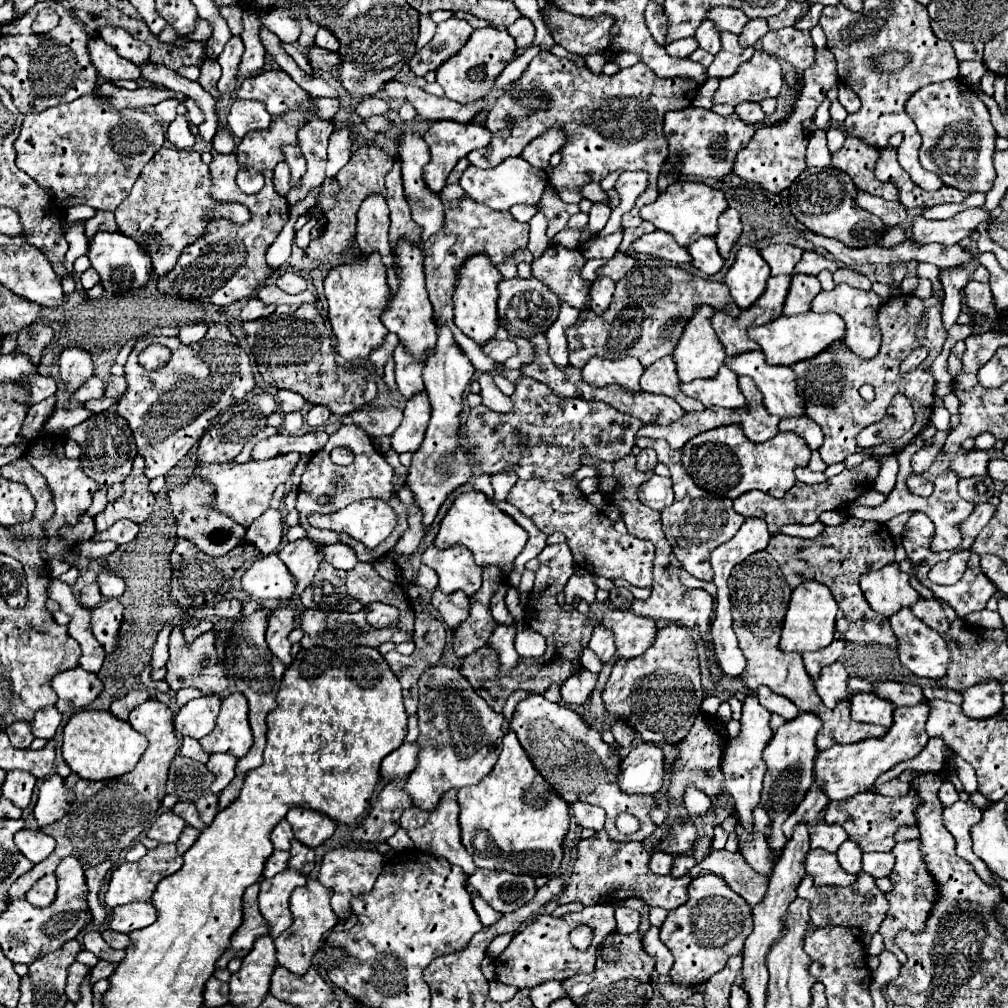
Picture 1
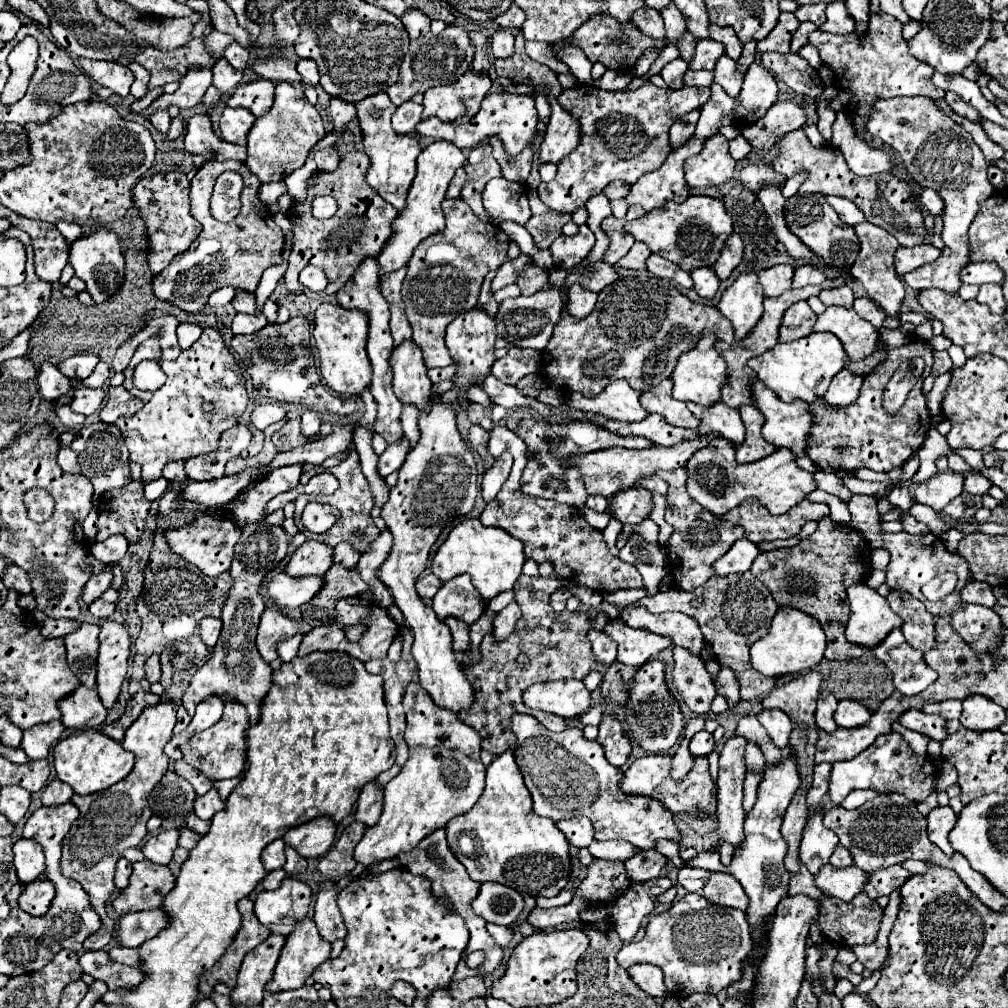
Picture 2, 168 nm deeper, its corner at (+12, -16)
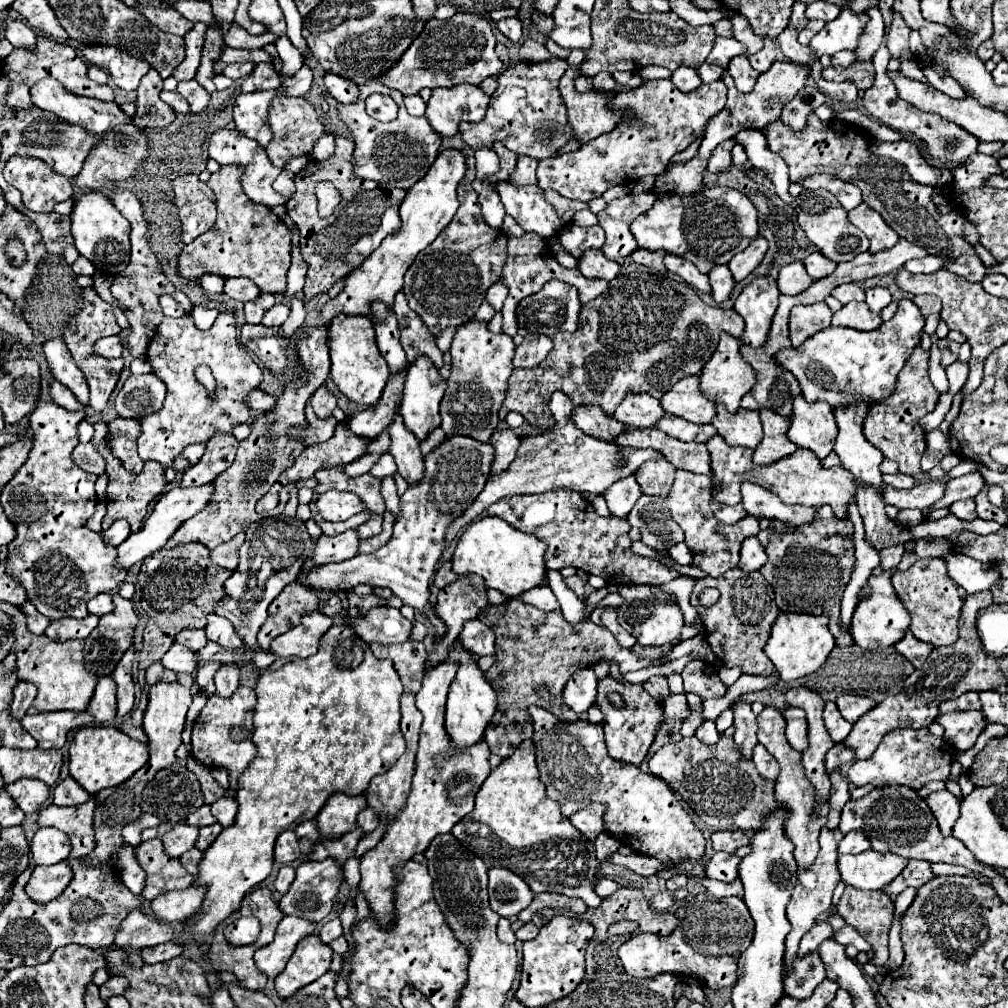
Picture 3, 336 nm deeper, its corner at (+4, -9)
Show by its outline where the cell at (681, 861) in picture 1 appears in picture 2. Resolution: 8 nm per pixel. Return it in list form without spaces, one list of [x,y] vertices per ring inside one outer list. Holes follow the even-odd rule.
[[[686,866],[686,868],[680,868],[678,872],[678,884],[682,884],[688,892],[702,892],[708,876],[710,876],[710,870]]]

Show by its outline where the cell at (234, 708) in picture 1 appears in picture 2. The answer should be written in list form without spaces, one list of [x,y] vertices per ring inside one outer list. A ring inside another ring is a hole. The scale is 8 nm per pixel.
[[[226,700],[220,722],[216,722],[212,728],[200,732],[200,736],[194,736],[188,742],[188,748],[184,748],[182,752],[184,760],[196,770],[204,772],[210,780],[240,776],[246,768],[246,728],[248,728],[246,708],[240,706],[240,702],[236,700]]]

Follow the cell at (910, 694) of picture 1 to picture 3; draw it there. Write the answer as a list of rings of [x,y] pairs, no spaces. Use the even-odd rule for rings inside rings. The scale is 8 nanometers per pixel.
[[[954,711],[938,715],[936,723],[944,727],[946,741],[962,751],[970,749],[986,727],[986,721],[980,711]]]

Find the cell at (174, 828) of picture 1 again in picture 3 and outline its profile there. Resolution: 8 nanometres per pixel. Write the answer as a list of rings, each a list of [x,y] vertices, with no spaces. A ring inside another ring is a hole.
[[[180,823],[162,837],[162,845],[170,857],[180,857],[182,853],[186,853],[186,849],[194,847],[196,839],[198,839],[198,827]]]

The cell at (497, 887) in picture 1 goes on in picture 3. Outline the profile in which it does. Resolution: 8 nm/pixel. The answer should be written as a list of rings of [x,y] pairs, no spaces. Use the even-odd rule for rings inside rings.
[[[492,867],[488,869],[488,877],[490,877],[488,885],[490,907],[500,917],[518,915],[532,903],[534,893],[530,891],[530,887],[518,875],[512,875],[508,869]]]

